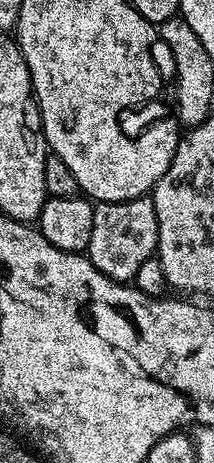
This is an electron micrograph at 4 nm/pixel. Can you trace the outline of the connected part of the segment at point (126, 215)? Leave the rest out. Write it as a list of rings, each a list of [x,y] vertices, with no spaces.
[[[139,196],[133,200],[109,200],[97,203],[94,207],[94,230],[86,255],[92,265],[112,280],[121,282],[135,281],[142,262],[156,256],[158,242],[158,214],[154,202],[148,196]]]

